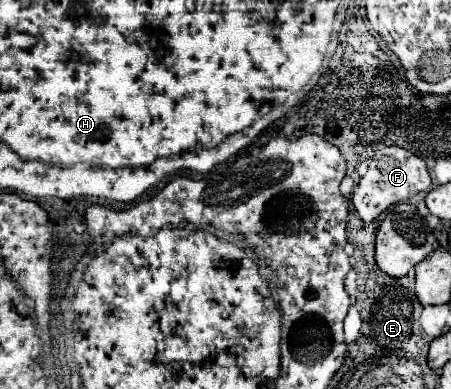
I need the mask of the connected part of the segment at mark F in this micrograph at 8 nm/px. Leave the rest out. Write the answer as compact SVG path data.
M386 146L380 148L368 166L368 172L362 176L362 180L356 186L356 192L352 194L352 204L354 210L358 212L358 216L364 222L376 220L380 212L384 212L388 206L404 202L412 196L416 196L418 192L428 192L432 188L432 178L428 174L426 162L414 154L410 154L408 150L400 148L400 146Z

